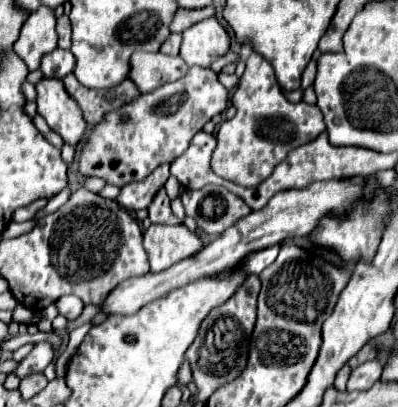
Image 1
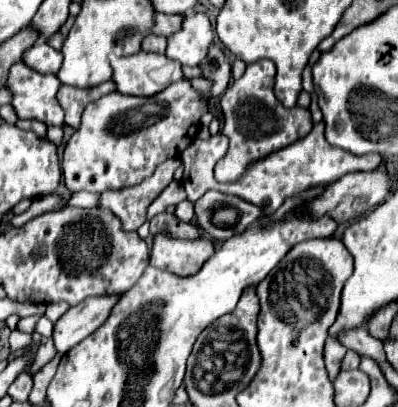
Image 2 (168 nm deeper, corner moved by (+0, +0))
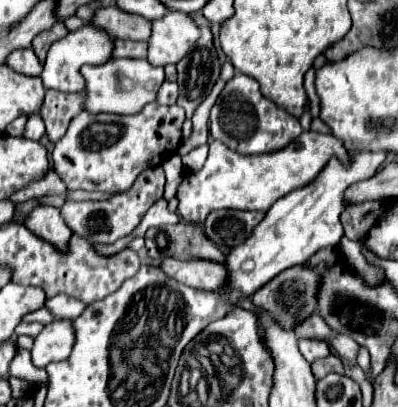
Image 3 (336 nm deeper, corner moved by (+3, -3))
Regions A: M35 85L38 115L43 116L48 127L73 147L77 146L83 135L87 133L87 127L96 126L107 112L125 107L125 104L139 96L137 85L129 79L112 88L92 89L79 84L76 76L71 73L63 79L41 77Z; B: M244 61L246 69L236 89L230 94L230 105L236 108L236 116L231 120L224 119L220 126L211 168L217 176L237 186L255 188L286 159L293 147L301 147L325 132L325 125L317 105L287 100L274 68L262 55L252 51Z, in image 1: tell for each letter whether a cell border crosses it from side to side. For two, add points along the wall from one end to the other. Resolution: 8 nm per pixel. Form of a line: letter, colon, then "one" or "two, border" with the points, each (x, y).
A: two, border (63, 79), (62, 83), (65, 91), (77, 103), (81, 116), (87, 126)
B: one

